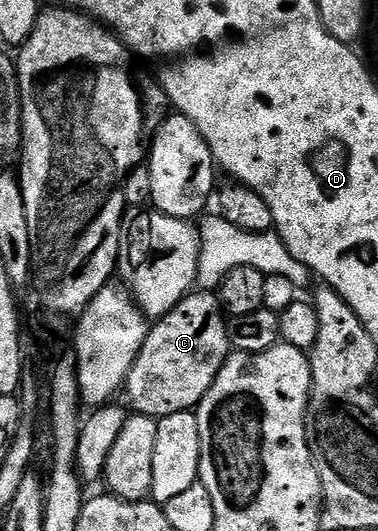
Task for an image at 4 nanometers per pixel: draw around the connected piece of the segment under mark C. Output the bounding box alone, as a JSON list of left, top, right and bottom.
[124,292,231,419]

